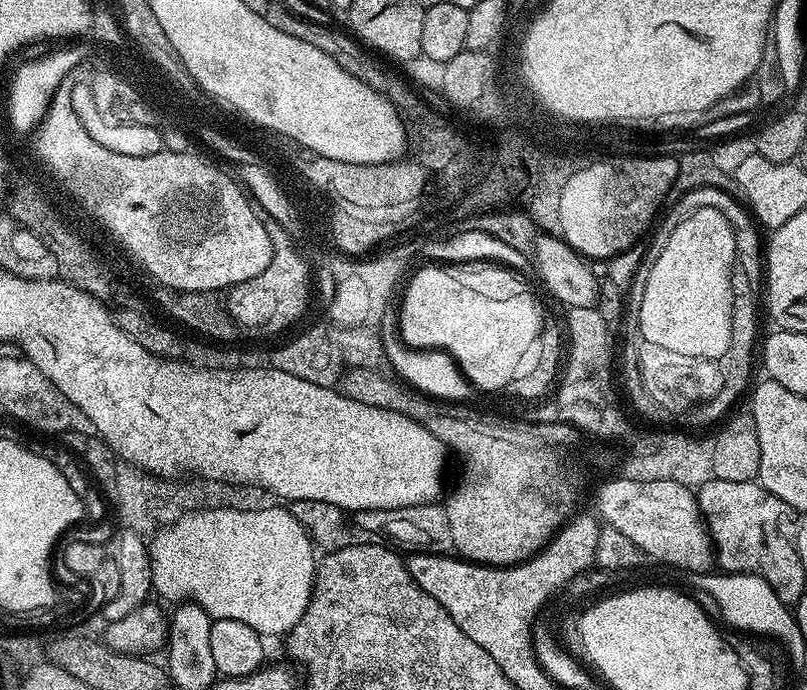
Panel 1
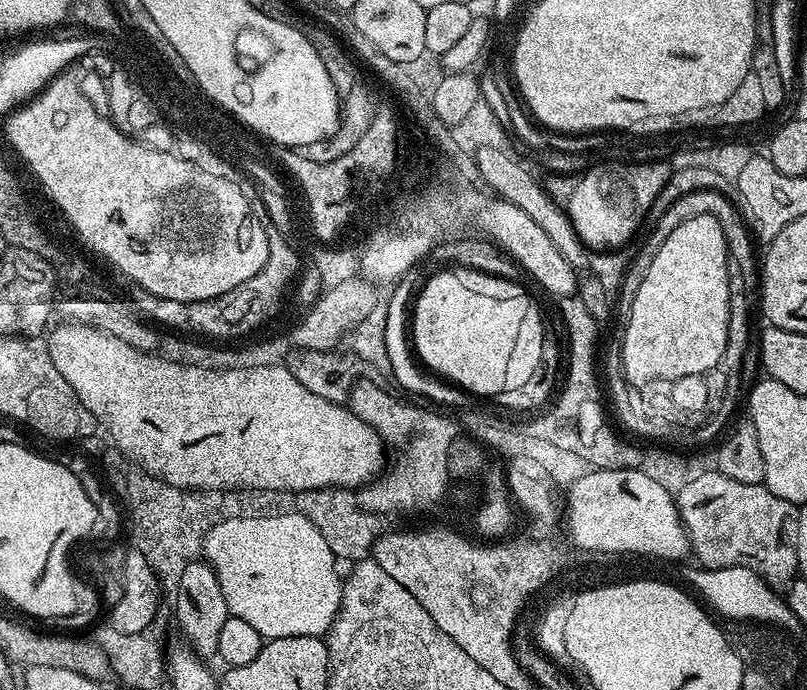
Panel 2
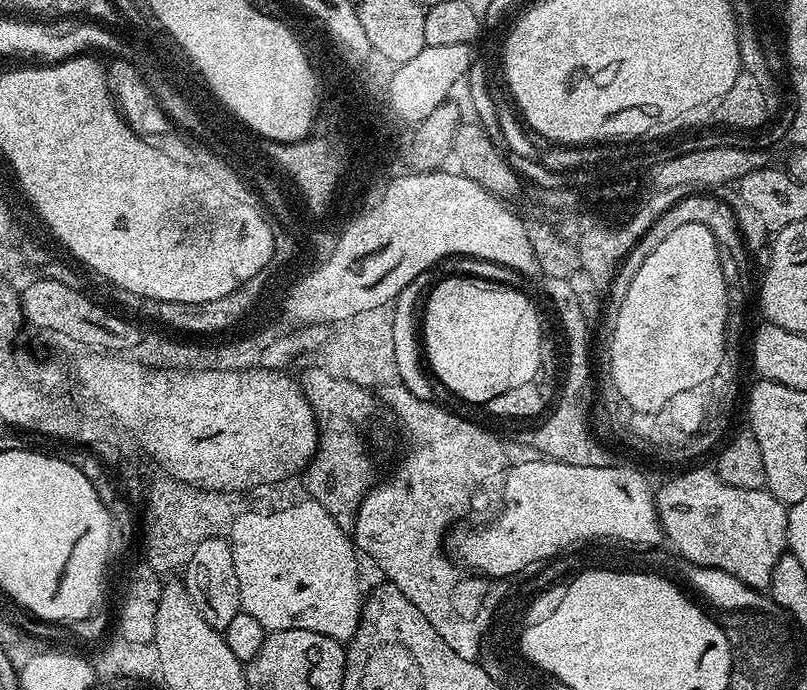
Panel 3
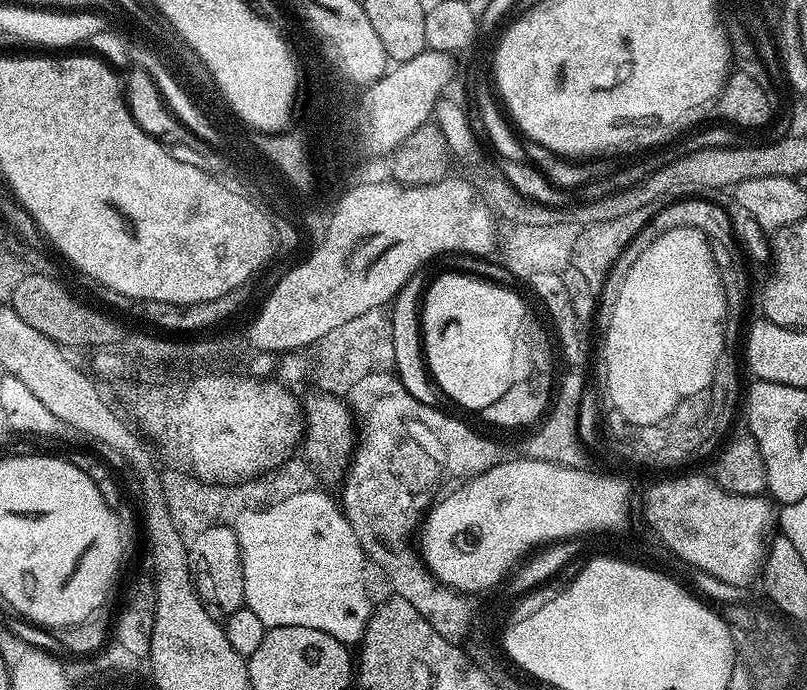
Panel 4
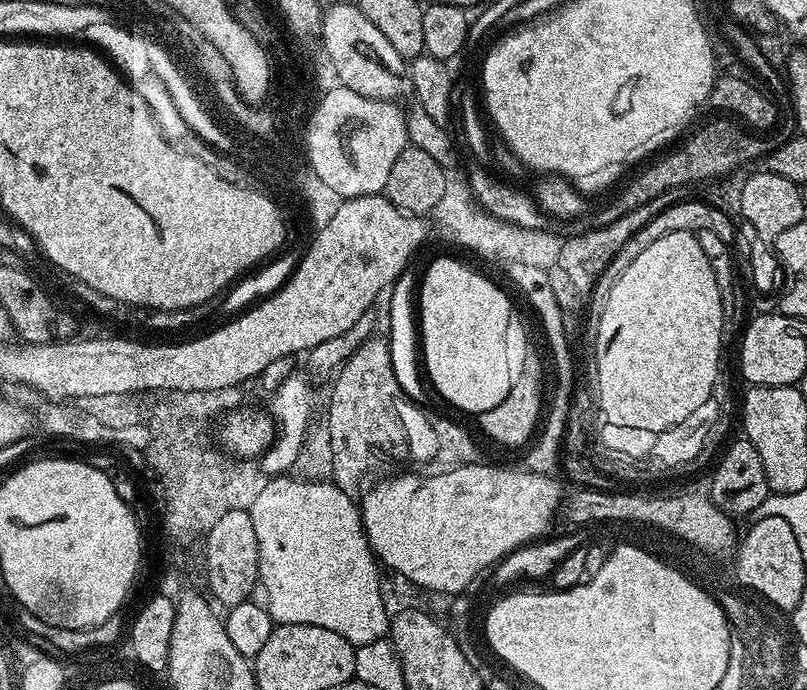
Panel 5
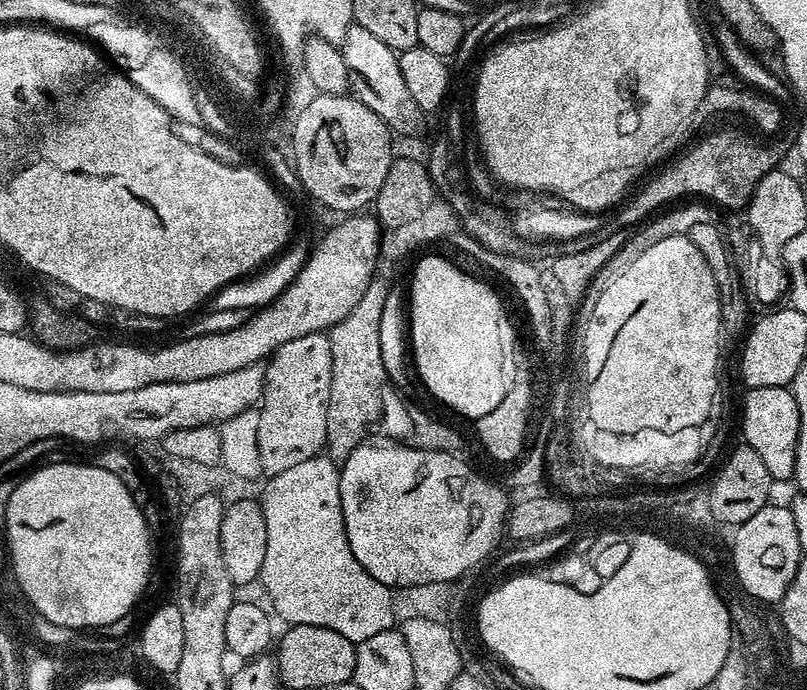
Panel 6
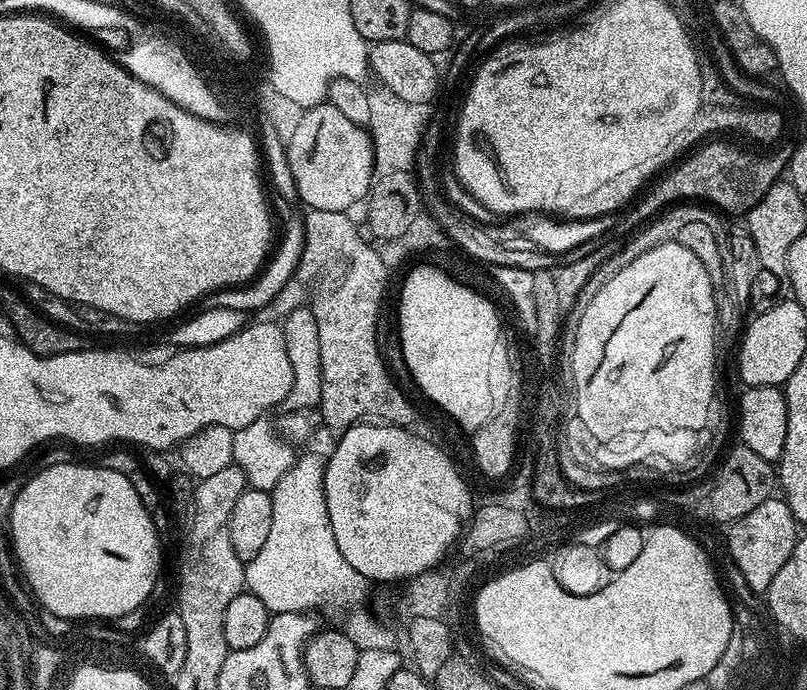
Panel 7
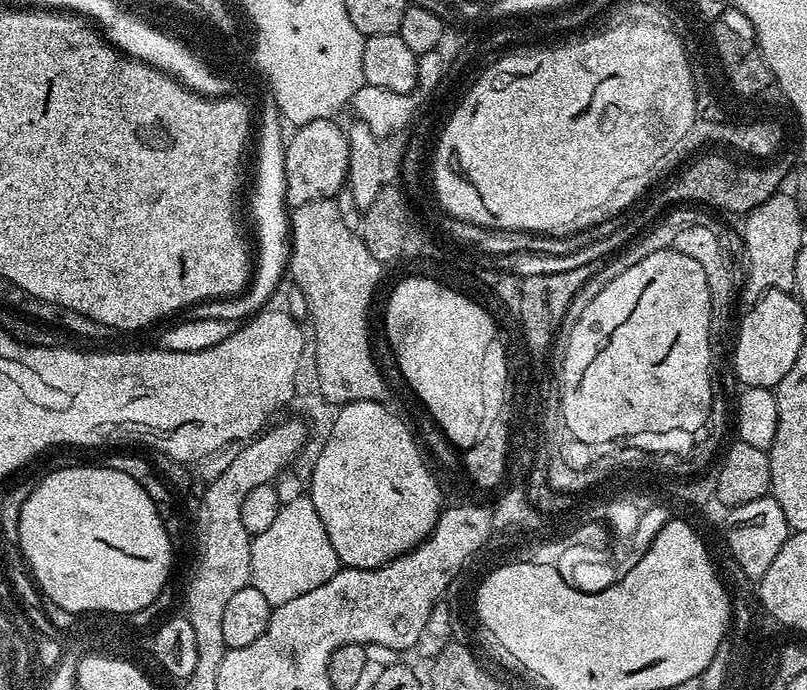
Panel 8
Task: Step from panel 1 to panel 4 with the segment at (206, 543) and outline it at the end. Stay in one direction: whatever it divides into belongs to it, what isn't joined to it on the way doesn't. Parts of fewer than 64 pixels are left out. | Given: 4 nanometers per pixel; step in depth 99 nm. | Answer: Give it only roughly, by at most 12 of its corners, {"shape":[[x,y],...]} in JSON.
{"shape":[[321,490],[234,520],[265,629],[348,645],[374,603],[366,557]]}

